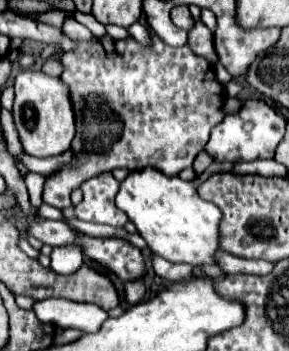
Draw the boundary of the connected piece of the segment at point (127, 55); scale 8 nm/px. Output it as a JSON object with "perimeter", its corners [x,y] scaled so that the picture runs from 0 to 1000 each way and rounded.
{"perimeter":[[[533,91],[526,103],[533,103],[526,137],[491,137],[457,108],[443,120],[422,120],[422,114],[388,114],[381,103],[367,103],[311,125],[277,120],[256,148],[215,154],[215,177],[228,188],[215,205],[215,222],[242,245],[256,313],[277,348],[291,348],[291,313],[311,308],[318,296],[339,296],[339,285],[353,279],[360,313],[401,330],[401,342],[422,353],[422,376],[401,393],[401,405],[381,405],[381,410],[374,405],[291,405],[284,376],[263,376],[249,399],[249,422],[256,422],[249,462],[221,473],[215,490],[159,507],[159,530],[145,553],[159,581],[187,593],[249,593],[242,581],[249,536],[270,536],[277,519],[291,519],[298,507],[318,507],[325,496],[394,484],[394,479],[533,473],[540,484],[602,501],[623,484],[664,473],[671,444],[692,427],[706,427],[727,370],[775,336],[775,319],[768,319],[775,251],[747,228],[734,182],[720,182],[706,165],[671,160],[651,131],[595,137],[595,131],[574,131],[554,108],[540,108]]]}

